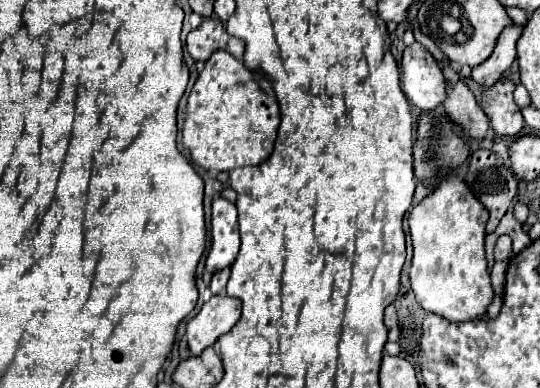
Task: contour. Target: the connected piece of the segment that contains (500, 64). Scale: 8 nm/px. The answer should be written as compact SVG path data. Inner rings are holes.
M520 25L506 27L496 43L494 53L482 65L472 69L472 79L482 87L492 87L516 59L516 41L520 39L520 35L522 35Z

